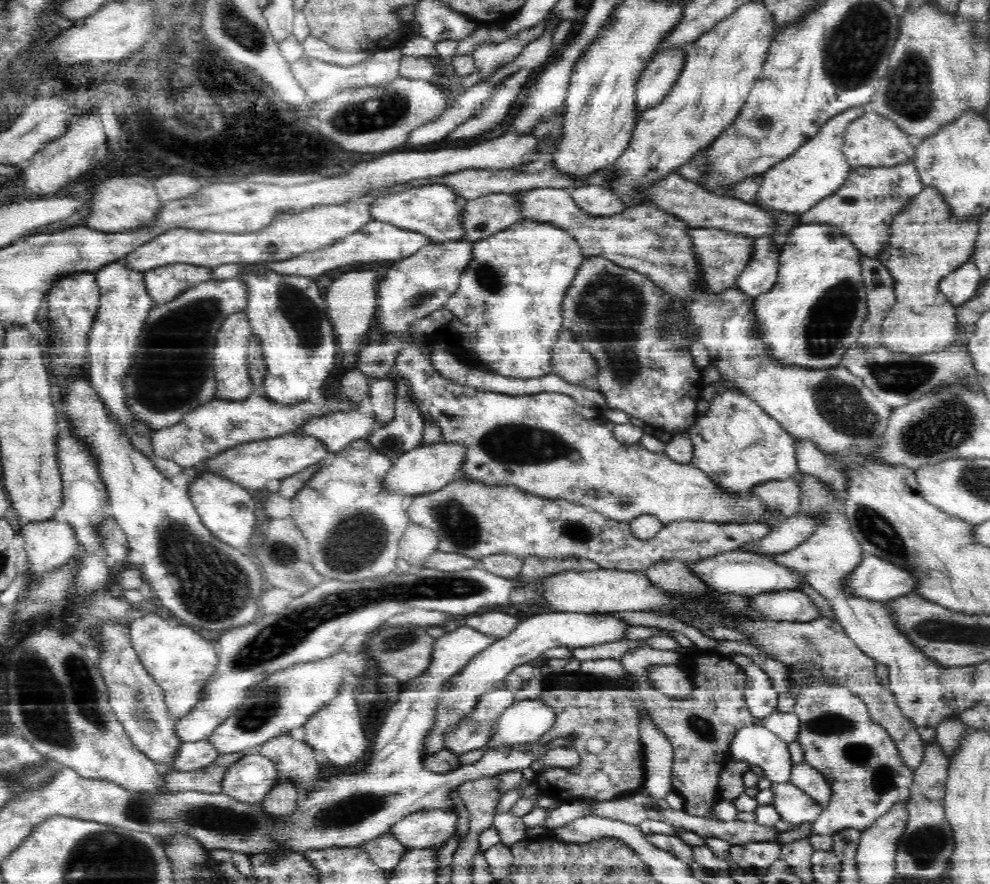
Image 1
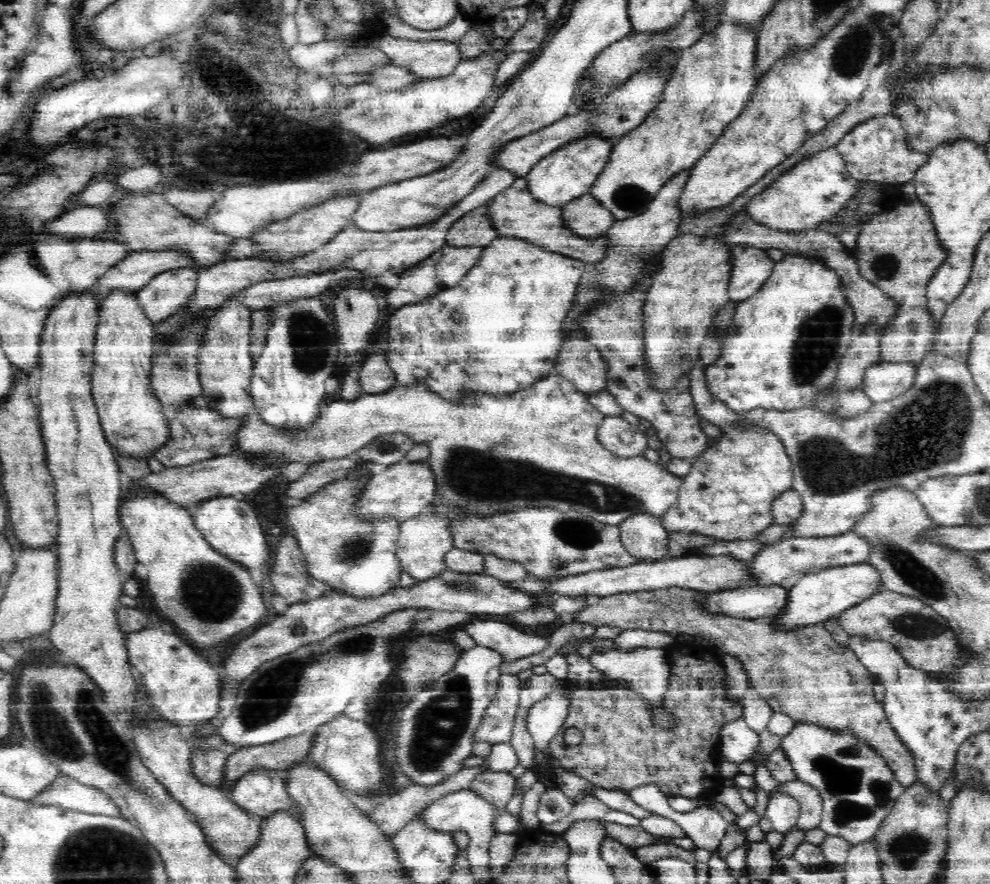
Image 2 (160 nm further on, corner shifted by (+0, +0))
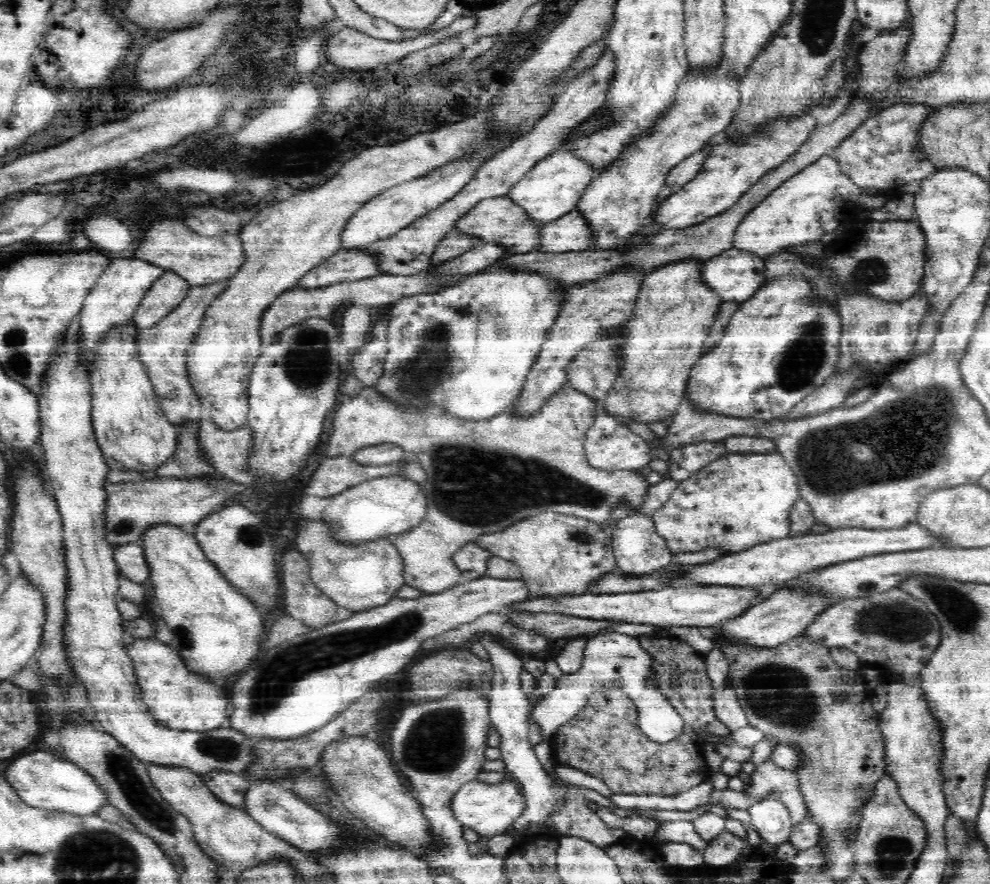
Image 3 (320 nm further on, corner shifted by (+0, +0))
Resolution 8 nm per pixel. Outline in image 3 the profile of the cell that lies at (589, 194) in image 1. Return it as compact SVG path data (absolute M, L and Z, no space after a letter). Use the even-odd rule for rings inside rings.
M578 208L544 225L543 243L538 250L546 254L585 251L599 240L592 223Z

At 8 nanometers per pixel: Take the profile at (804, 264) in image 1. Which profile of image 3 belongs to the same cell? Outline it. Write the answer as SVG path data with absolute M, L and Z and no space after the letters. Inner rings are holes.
M786 274L774 278L735 307L721 340L694 364L685 396L695 408L724 416L778 418L790 412L833 376L841 362L841 328L840 313L836 308L817 302L817 296L805 276Z

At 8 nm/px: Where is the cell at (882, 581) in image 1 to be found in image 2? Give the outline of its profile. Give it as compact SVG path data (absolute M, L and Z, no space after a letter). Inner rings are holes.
M866 563L846 566L836 566L824 572L810 573L797 587L788 589L788 602L784 610L770 618L777 626L785 630L794 630L800 626L820 625L833 616L856 607L878 594L882 590L882 577L874 566Z

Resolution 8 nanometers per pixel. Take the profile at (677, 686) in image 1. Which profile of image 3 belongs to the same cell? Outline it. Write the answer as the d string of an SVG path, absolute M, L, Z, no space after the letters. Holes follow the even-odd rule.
M618 633L594 636L586 648L580 670L574 674L563 674L552 691L547 693L534 708L533 720L542 731L544 740L551 740L555 732L566 724L587 704L589 694L599 688L619 687L633 700L635 721L642 732L659 743L674 740L683 730L683 718L668 703L655 682L655 670L651 668L651 656L640 646L637 638Z

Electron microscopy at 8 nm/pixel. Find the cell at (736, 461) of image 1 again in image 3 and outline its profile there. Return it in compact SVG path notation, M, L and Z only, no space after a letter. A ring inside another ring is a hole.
M777 450L766 454L723 454L678 483L662 508L654 510L651 519L656 532L666 540L670 552L700 552L704 548L721 548L738 553L757 544L792 536L790 510L801 498L794 471Z

